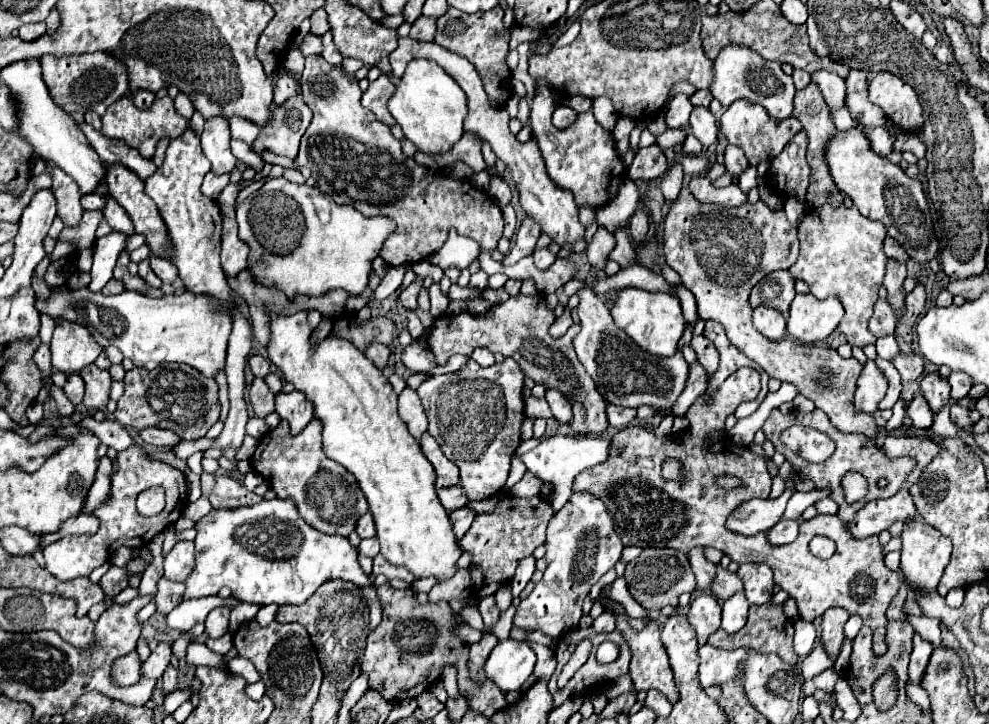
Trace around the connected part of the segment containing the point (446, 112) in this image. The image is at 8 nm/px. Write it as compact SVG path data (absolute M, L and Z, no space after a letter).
M414 60L408 64L402 82L396 88L394 98L388 102L388 110L402 126L404 136L424 154L444 154L464 134L464 118L468 114L466 94L436 62Z

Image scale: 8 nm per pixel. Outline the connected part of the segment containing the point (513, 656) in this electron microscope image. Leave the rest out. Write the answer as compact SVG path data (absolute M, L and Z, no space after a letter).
M502 640L486 660L486 676L498 684L502 692L518 692L530 678L536 664L536 654L526 642Z

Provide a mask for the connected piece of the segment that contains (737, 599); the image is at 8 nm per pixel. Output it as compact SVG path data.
M734 594L734 598L728 598L722 606L722 630L728 634L736 634L746 624L750 602L744 594Z

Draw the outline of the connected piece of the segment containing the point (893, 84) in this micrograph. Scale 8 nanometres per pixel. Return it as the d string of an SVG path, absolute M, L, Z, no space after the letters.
M878 72L870 82L870 102L880 106L886 118L902 130L916 132L924 122L914 88L890 72Z

